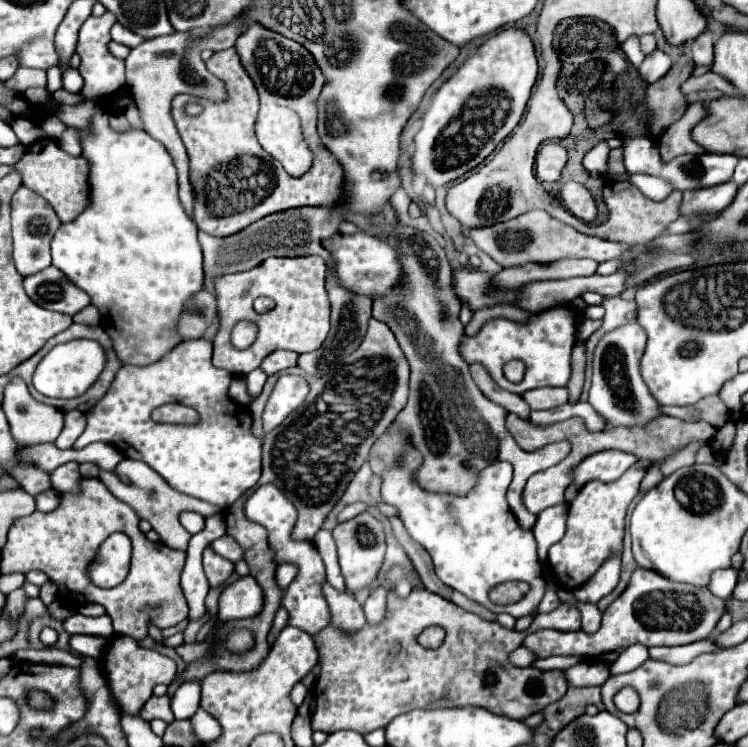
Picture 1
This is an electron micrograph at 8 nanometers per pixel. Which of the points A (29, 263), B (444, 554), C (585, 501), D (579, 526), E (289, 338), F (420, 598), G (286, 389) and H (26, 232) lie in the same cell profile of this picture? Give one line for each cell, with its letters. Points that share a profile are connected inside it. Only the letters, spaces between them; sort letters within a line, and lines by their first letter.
A H
B
C D
E
F
G

